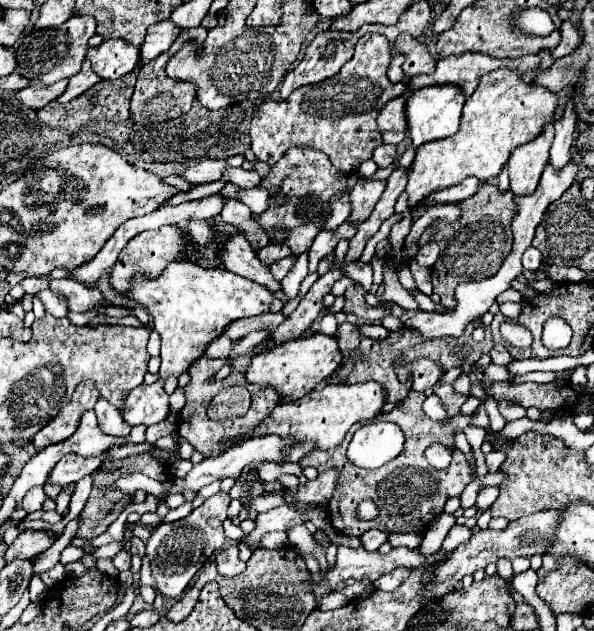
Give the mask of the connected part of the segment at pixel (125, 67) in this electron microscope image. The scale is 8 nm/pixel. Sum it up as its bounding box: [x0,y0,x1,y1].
[85,38,139,78]

